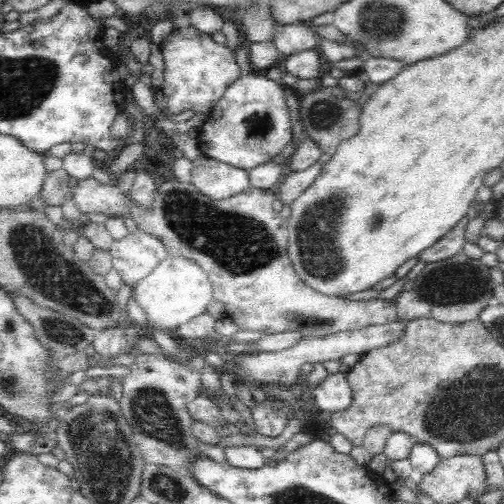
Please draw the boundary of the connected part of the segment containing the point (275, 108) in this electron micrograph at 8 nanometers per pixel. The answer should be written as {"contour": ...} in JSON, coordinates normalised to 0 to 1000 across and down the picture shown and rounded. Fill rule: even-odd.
{"contour":[[[476,151],[450,175],[444,192],[419,216],[409,240],[395,252],[389,274],[403,306],[486,339],[560,306],[560,298],[583,276],[562,175],[560,165],[526,151]]]}

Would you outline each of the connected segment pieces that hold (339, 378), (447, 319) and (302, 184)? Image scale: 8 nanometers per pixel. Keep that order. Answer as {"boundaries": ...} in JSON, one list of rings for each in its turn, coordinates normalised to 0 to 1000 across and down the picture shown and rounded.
{"boundaries":[[[[663,742],[647,748],[631,770],[607,778],[621,786],[629,808],[649,819],[685,815],[700,800],[698,768],[692,764],[688,746]]],[[[913,502],[885,516],[849,522],[819,556],[817,573],[794,577],[780,599],[790,633],[806,641],[853,631],[873,641],[919,643],[950,633],[968,611],[982,569],[972,554],[972,530],[952,514]]],[[[625,321],[607,337],[587,337],[587,341],[571,339],[565,343],[560,361],[548,373],[548,393],[560,401],[563,409],[577,405],[623,361],[623,353],[635,345],[641,325]]]]}

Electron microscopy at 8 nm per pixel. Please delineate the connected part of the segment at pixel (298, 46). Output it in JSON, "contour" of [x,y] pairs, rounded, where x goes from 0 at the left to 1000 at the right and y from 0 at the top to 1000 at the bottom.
{"contour":[[[611,46],[556,48],[546,56],[548,99],[556,107],[577,107],[629,97],[635,79]]]}

